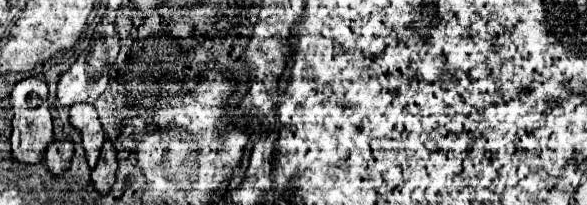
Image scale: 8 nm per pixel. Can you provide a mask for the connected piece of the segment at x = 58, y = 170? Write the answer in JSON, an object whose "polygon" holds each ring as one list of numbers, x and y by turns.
{"polygon":[[69,139,53,141,53,143,47,147,47,153,45,153,47,169,49,169,53,175,61,175,61,173,69,167,71,155,73,155,73,141,69,141]]}

